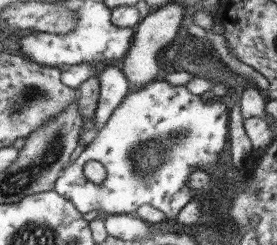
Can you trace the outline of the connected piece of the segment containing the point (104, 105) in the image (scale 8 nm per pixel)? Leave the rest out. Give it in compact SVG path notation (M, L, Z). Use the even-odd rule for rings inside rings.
M115 62L106 65L97 76L100 82L100 95L94 115L94 125L78 137L84 147L88 147L94 141L100 129L106 125L108 117L130 92L130 83Z

